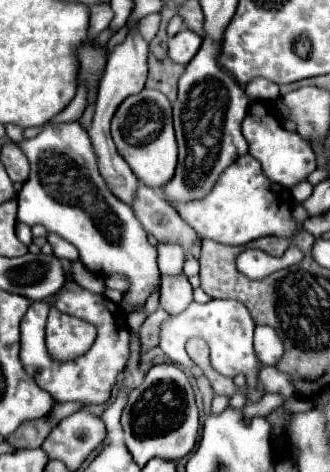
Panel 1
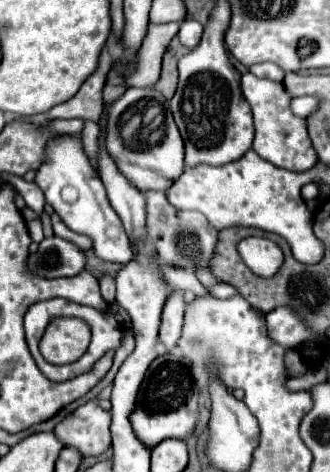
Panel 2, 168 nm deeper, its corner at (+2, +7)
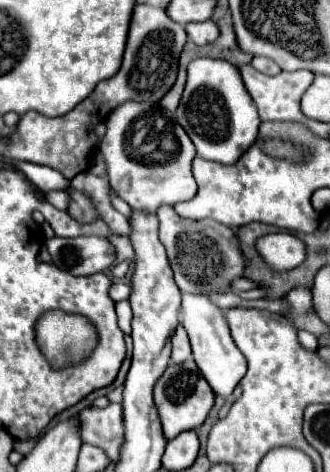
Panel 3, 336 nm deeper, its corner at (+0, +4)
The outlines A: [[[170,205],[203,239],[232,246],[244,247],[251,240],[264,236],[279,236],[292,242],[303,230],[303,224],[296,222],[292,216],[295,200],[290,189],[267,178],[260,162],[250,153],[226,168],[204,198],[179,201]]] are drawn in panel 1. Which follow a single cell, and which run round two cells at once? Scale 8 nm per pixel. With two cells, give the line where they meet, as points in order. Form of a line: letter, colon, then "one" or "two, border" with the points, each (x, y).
A: one

